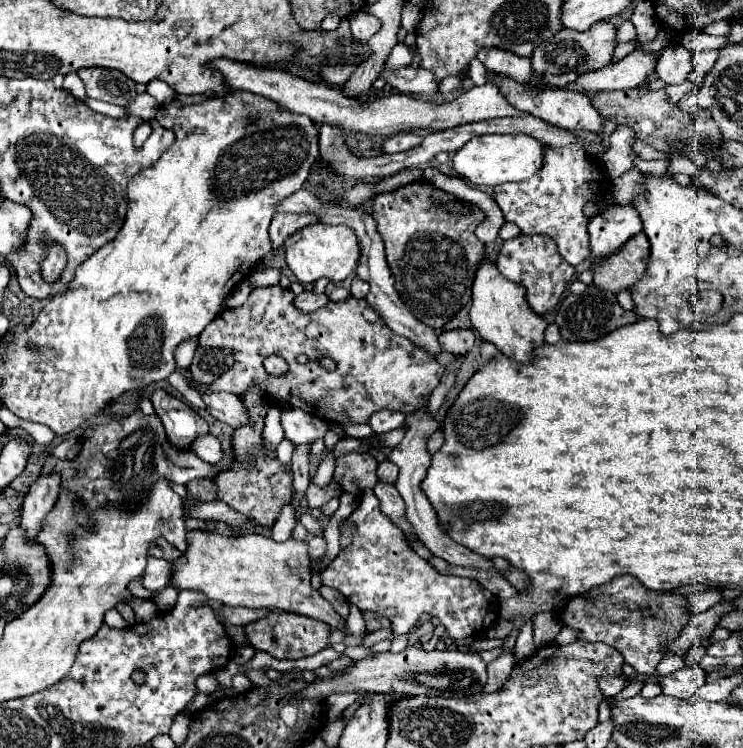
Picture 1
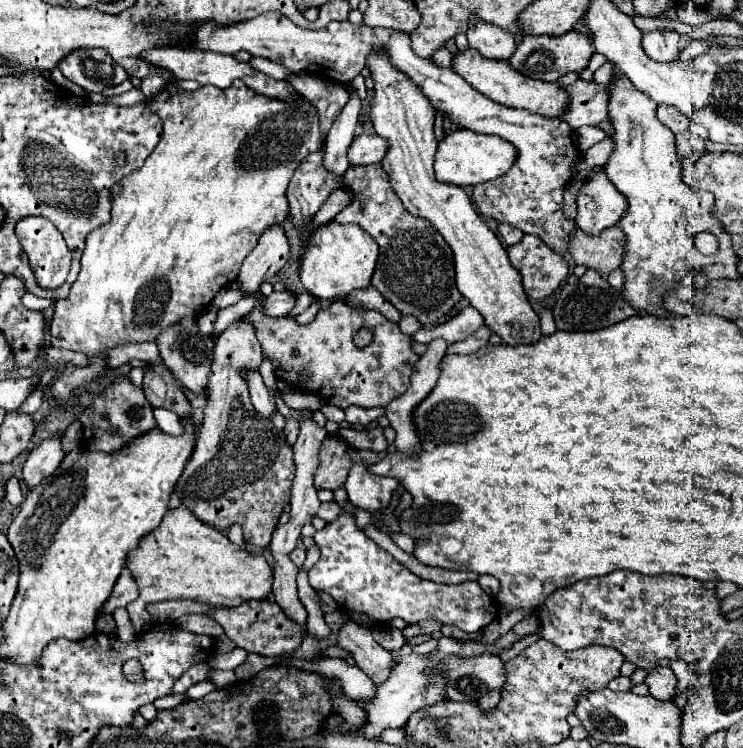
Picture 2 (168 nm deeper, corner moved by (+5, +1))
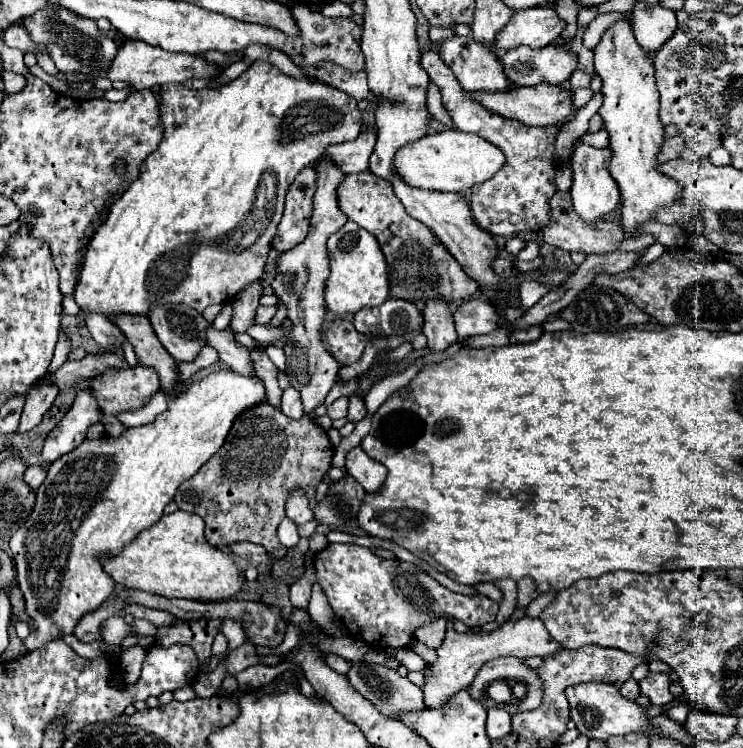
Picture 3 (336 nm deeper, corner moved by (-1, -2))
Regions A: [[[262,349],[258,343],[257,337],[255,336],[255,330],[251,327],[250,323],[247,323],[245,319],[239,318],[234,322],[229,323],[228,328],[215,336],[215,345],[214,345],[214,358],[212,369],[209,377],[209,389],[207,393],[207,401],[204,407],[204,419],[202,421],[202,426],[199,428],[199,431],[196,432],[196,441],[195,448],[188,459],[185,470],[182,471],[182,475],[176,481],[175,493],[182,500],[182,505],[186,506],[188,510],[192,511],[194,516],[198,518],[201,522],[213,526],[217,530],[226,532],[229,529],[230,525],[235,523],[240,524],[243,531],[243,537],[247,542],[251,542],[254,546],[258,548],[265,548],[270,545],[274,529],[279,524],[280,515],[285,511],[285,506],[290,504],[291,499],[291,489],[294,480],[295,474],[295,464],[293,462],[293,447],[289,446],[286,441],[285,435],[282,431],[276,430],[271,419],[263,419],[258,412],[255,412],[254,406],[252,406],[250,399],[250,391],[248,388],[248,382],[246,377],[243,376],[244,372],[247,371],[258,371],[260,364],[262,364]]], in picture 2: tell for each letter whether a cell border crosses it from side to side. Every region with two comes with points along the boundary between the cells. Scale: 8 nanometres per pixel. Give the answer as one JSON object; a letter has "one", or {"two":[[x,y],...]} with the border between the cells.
{"A":"one"}

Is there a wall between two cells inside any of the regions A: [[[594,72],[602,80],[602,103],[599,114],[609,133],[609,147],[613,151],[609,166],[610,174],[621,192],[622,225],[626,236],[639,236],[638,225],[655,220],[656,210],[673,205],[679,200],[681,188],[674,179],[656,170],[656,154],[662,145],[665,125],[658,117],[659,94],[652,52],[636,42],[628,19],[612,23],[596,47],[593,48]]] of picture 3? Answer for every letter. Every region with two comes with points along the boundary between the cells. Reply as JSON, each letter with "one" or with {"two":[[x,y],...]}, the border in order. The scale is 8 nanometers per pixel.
{"A":"one"}

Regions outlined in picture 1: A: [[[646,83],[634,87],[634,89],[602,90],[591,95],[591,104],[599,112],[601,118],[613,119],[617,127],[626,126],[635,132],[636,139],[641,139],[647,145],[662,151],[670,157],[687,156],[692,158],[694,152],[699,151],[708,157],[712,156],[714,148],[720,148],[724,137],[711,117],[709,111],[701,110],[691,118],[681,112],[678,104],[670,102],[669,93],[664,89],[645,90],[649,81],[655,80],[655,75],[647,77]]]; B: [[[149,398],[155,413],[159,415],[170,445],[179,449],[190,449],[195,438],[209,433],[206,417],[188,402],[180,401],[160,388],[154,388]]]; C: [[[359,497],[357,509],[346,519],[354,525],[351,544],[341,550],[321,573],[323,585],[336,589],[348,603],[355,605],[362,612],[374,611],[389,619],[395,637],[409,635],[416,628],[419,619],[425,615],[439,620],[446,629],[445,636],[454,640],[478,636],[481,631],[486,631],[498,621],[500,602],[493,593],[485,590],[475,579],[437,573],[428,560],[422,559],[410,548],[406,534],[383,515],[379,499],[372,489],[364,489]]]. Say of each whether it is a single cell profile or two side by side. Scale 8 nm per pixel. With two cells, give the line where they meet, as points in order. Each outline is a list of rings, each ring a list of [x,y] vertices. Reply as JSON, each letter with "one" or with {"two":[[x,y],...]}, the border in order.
{"A":"one","B":"one","C":"one"}

